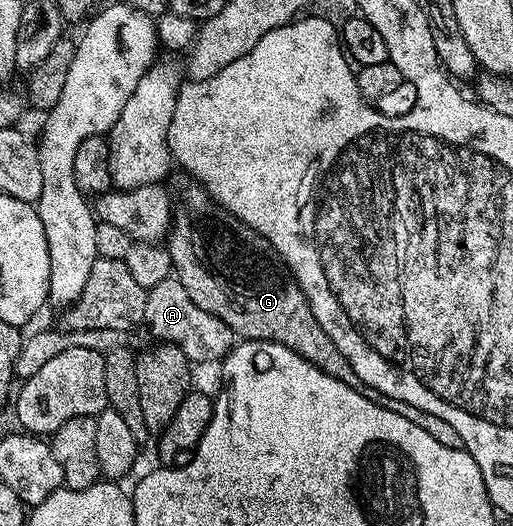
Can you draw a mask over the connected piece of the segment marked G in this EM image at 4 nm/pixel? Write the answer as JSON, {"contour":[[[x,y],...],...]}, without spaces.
{"contour":[[[186,174],[178,175],[172,175],[169,180],[173,199],[171,231],[165,247],[171,255],[174,279],[185,286],[189,298],[193,298],[201,310],[209,310],[221,318],[221,322],[225,322],[225,326],[229,326],[240,341],[277,342],[293,350],[293,354],[301,354],[301,358],[317,366],[317,370],[345,382],[345,386],[357,389],[362,396],[369,398],[369,402],[377,402],[385,406],[385,410],[393,410],[393,414],[409,418],[413,426],[421,426],[421,430],[437,438],[441,446],[463,448],[461,434],[457,434],[457,430],[453,430],[445,418],[437,418],[437,414],[409,406],[409,402],[389,398],[381,394],[381,390],[373,390],[373,386],[361,382],[353,366],[349,366],[349,358],[337,350],[333,338],[329,338],[329,334],[321,330],[321,322],[313,318],[313,310],[301,286],[269,241],[222,208],[196,180]]]}

